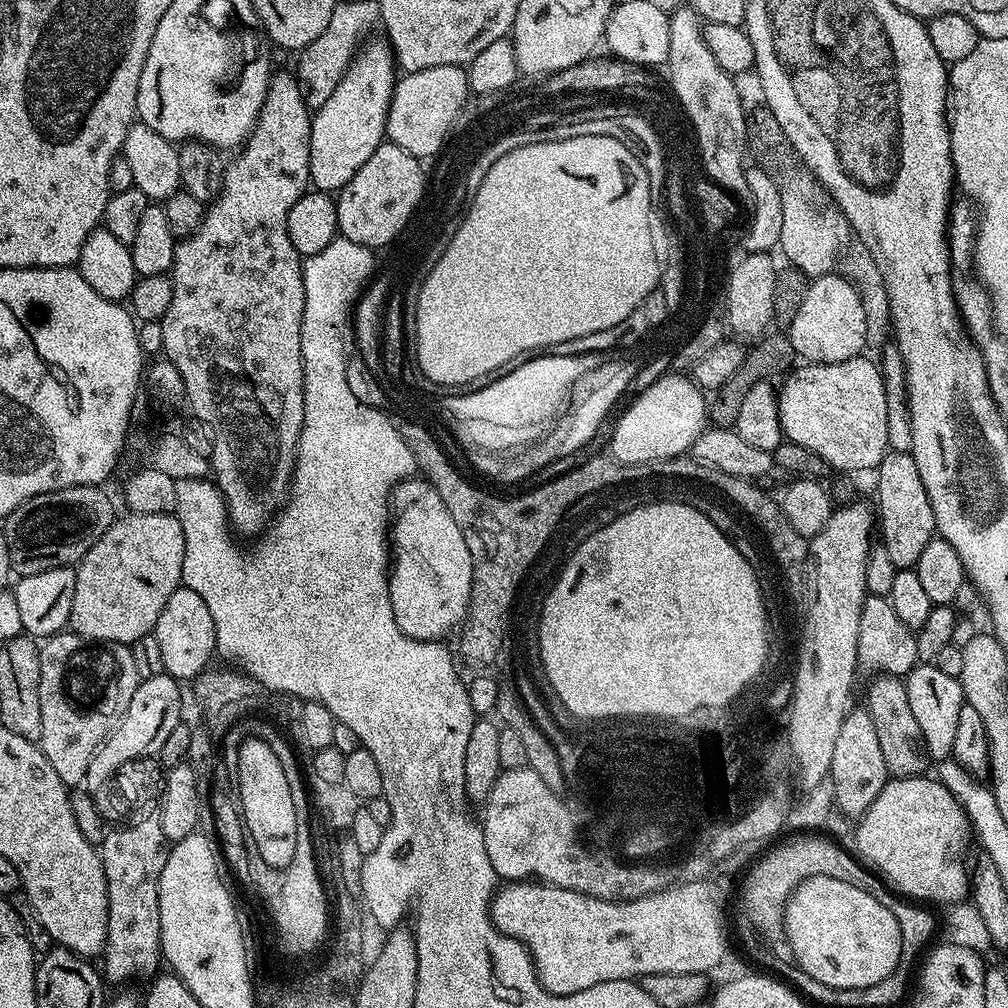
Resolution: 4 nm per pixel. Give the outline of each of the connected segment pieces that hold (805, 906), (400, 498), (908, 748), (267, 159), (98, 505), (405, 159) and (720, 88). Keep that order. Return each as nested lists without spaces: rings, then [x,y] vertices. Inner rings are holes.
[[[815,876],[803,880],[792,891],[784,907],[784,932],[792,943],[792,960],[797,964],[795,967],[810,978],[835,989],[865,988],[882,982],[901,967],[900,955],[903,957],[906,952],[898,918],[894,918],[894,914],[890,914],[890,910],[886,910],[878,898],[838,878]]]
[[[423,478],[401,479],[390,492],[390,504],[396,507],[396,521],[390,524],[390,571],[388,597],[398,626],[415,640],[443,641],[463,625],[472,597],[472,555],[466,546],[466,538],[454,522],[450,510],[442,502],[438,490]]]
[[[876,674],[871,677],[866,707],[878,733],[878,746],[882,746],[882,758],[886,758],[889,777],[918,776],[930,764],[924,750],[924,739],[918,730],[918,722],[910,710],[908,685],[899,676]]]
[[[290,71],[280,72],[277,76],[271,77],[270,83],[267,85],[264,94],[264,108],[260,111],[260,116],[256,120],[256,126],[252,130],[251,136],[244,141],[242,147],[235,153],[236,156],[231,161],[227,161],[224,170],[224,186],[220,189],[220,193],[217,194],[216,199],[211,201],[207,205],[202,222],[198,226],[198,230],[192,236],[185,236],[177,243],[176,249],[174,250],[174,262],[172,263],[172,271],[170,273],[170,279],[174,286],[174,298],[170,298],[170,310],[166,310],[166,314],[160,319],[160,325],[162,326],[162,346],[164,347],[163,355],[166,359],[175,366],[182,376],[182,382],[185,383],[185,394],[184,399],[187,406],[192,407],[192,412],[201,420],[204,424],[209,424],[212,427],[212,452],[210,451],[210,472],[214,477],[214,483],[220,492],[224,496],[224,505],[228,507],[228,522],[229,525],[237,533],[241,532],[242,535],[248,536],[251,532],[260,534],[267,529],[268,525],[272,523],[278,509],[285,503],[286,497],[290,492],[290,485],[292,482],[292,472],[296,468],[296,446],[300,443],[300,431],[304,425],[304,363],[302,362],[302,310],[304,309],[304,302],[306,300],[306,290],[304,289],[304,266],[302,263],[302,257],[298,250],[294,250],[294,242],[290,242],[290,234],[288,233],[288,215],[290,210],[294,210],[294,202],[298,202],[298,198],[302,198],[304,193],[309,191],[310,188],[310,130],[312,129],[312,117],[313,113],[310,111],[308,104],[304,101],[303,92],[300,89],[300,84],[297,77]]]
[[[75,484],[38,494],[3,517],[2,535],[6,538],[11,571],[21,577],[79,564],[90,546],[94,546],[94,542],[98,542],[117,519],[118,511],[104,490],[95,484]]]
[[[391,142],[380,144],[378,150],[366,158],[366,166],[362,166],[335,197],[336,227],[343,239],[371,248],[374,243],[388,240],[400,228],[409,209],[426,196],[426,184],[412,186],[412,163],[416,159]]]
[[[684,6],[670,16],[670,54],[666,65],[675,101],[684,101],[692,115],[692,129],[700,147],[704,175],[733,197],[748,196],[744,151],[750,141],[750,120],[744,116],[737,82],[718,64],[703,40],[702,21],[691,6]]]

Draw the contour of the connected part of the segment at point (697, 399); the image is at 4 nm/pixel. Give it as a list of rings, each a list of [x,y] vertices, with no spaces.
[[[691,375],[660,376],[628,409],[619,413],[616,429],[612,435],[610,452],[622,464],[646,464],[651,460],[665,460],[671,456],[683,456],[691,449],[709,423],[708,405],[705,393],[692,379]]]

